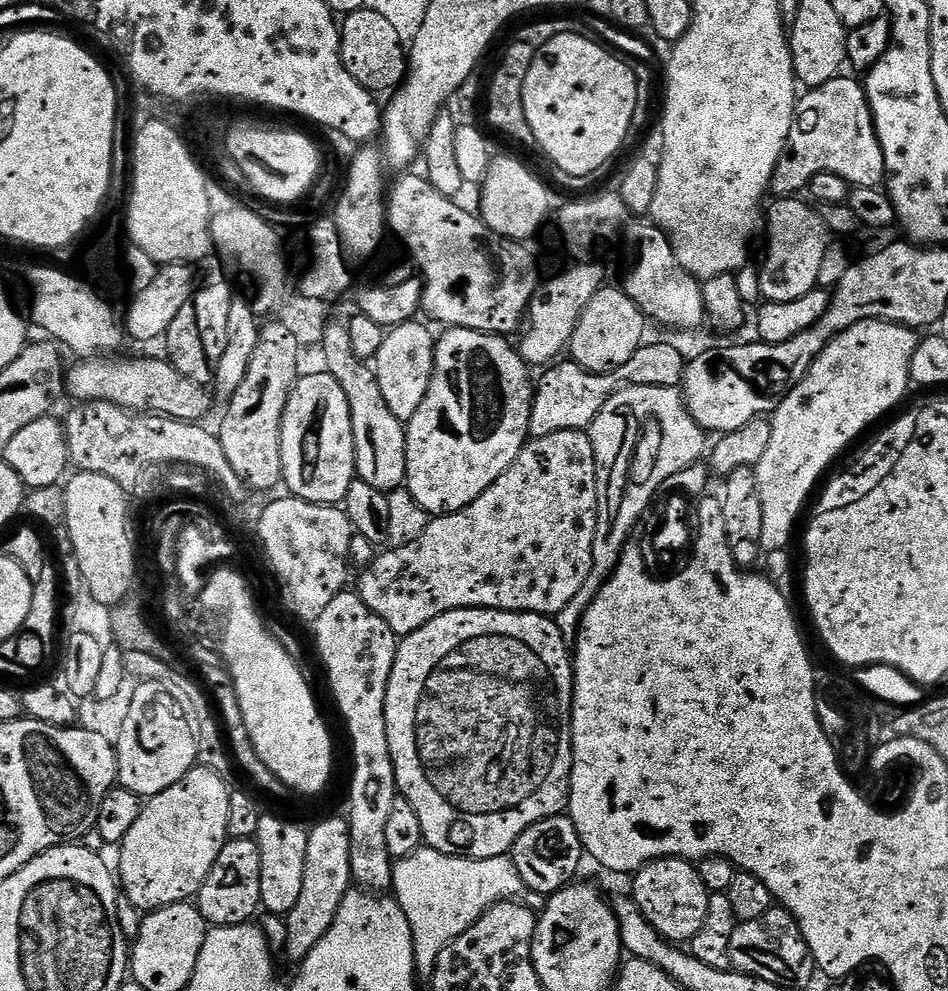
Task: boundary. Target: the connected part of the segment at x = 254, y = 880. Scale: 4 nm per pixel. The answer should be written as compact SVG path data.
M229 839L202 882L194 903L209 925L243 923L261 907L262 858L255 839Z

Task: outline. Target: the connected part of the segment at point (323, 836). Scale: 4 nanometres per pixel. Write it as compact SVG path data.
M343 815L328 816L308 828L306 870L302 874L302 892L286 914L286 946L284 952L293 962L304 960L328 932L344 895L353 885L350 870L350 830Z

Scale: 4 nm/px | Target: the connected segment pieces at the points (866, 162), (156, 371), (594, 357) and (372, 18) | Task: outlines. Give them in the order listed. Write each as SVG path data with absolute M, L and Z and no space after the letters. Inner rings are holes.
M848 74L835 76L817 88L809 88L796 101L794 118L790 126L784 152L778 158L778 166L772 174L770 192L776 198L788 198L801 188L807 189L814 174L830 172L838 174L849 186L881 187L884 179L884 155L880 140L876 136L876 125L872 119L872 107L868 105L868 94L859 79L851 80Z
M112 354L107 358L84 358L81 364L67 369L66 392L77 401L110 400L136 412L159 412L176 420L203 421L204 415L214 408L214 396L205 385L182 374L167 359L143 360L140 356Z
M605 286L590 298L582 310L570 341L571 359L588 372L607 373L626 363L640 345L645 343L646 317L634 301L619 287Z
M365 6L343 17L340 24L340 57L351 76L372 90L375 84L388 84L405 71L406 44L398 38L398 30L394 30L389 19Z

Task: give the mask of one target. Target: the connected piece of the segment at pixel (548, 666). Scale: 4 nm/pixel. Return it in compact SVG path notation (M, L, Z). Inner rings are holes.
M455 608L425 620L419 628L397 643L394 666L386 690L386 738L390 742L390 758L396 775L399 795L414 806L422 825L424 844L439 852L467 854L473 858L504 854L511 849L516 835L547 816L565 811L572 775L572 686L574 656L569 641L558 630L555 619L541 612L521 612L503 608Z

